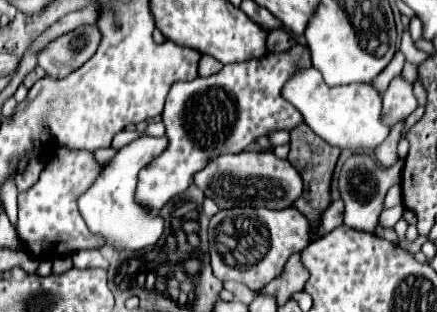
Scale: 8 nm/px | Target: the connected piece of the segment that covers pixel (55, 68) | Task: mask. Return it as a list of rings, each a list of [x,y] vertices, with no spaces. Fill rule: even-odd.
[[[77,27],[51,43],[37,55],[37,63],[49,77],[63,77],[81,67],[99,47],[101,31],[97,27]]]

